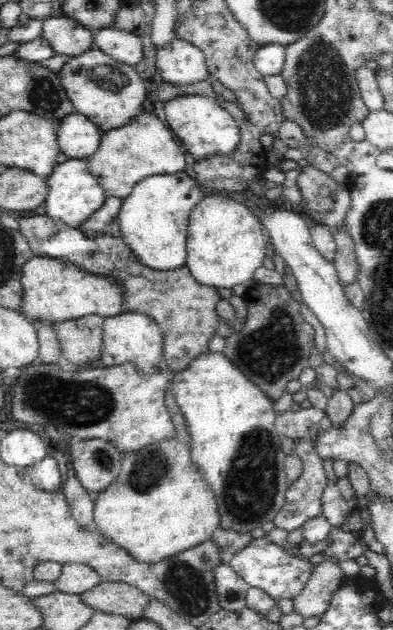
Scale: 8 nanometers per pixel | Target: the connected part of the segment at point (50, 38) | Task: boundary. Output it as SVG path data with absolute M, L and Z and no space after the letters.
M54 16L43 21L42 37L56 54L83 54L94 47L93 31L69 17Z

